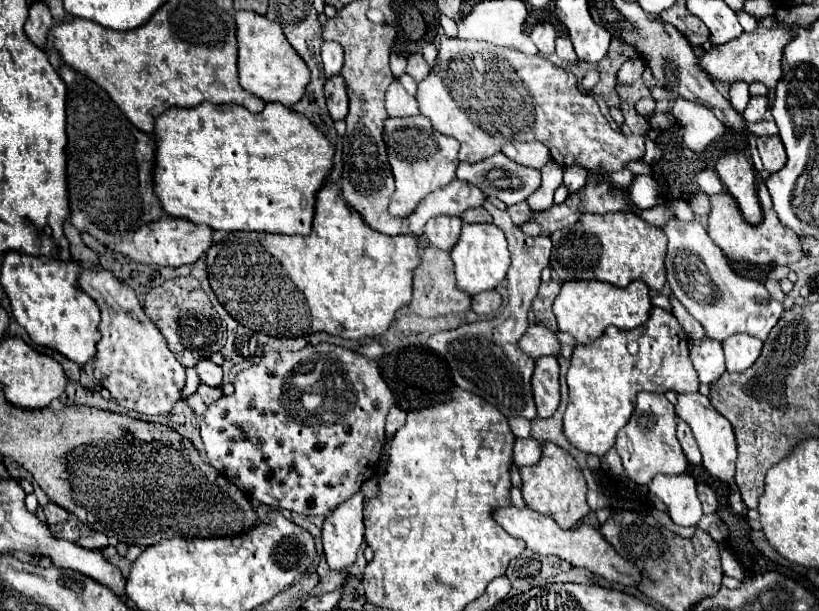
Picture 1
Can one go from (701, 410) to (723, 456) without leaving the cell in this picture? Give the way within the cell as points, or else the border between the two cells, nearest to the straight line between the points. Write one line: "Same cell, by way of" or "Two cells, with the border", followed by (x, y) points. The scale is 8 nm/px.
Same cell, by way of (714, 454)

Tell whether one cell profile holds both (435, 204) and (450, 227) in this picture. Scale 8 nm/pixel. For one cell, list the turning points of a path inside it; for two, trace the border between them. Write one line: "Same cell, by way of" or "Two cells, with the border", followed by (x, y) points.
Two cells, with the border (424, 235), (424, 227), (430, 219), (444, 215), (460, 216)

